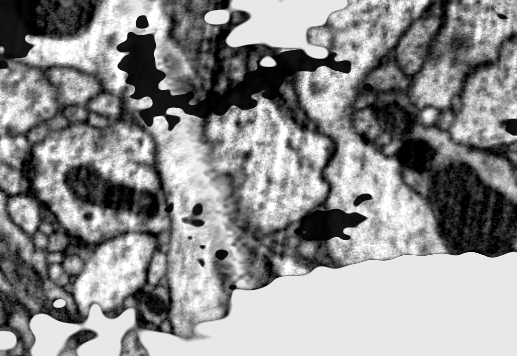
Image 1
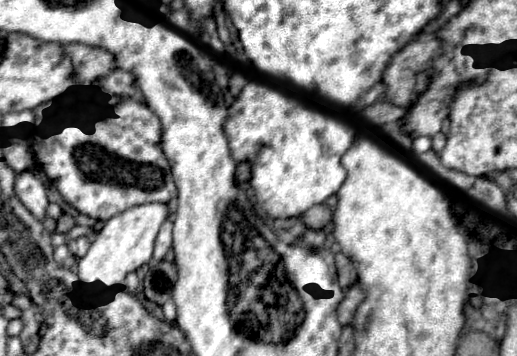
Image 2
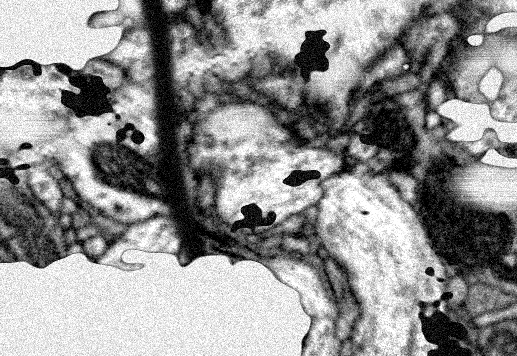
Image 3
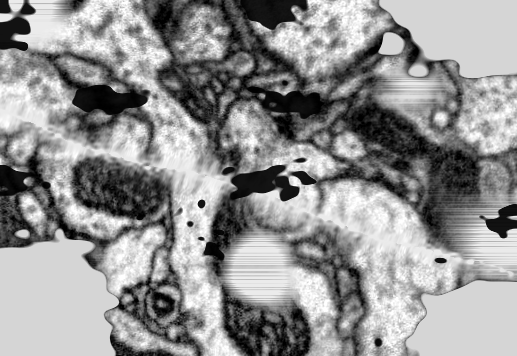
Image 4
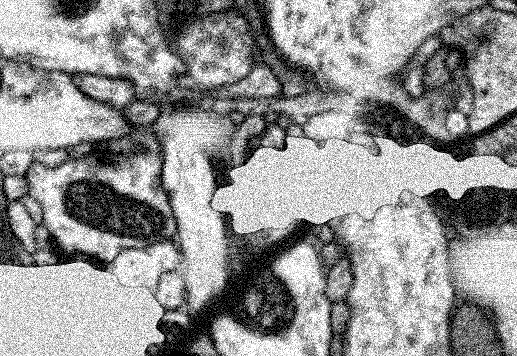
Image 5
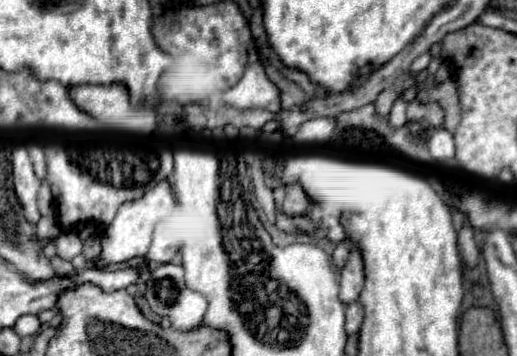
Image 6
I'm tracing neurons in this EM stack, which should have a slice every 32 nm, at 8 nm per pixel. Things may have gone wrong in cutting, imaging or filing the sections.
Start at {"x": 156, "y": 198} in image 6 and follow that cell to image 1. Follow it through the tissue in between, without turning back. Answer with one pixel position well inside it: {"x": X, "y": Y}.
{"x": 118, "y": 269}

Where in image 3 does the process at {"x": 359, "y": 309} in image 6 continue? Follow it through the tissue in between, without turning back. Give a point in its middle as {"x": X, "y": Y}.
{"x": 346, "y": 355}

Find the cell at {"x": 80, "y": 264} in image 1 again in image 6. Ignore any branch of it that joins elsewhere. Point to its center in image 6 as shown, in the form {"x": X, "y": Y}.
{"x": 67, "y": 245}

